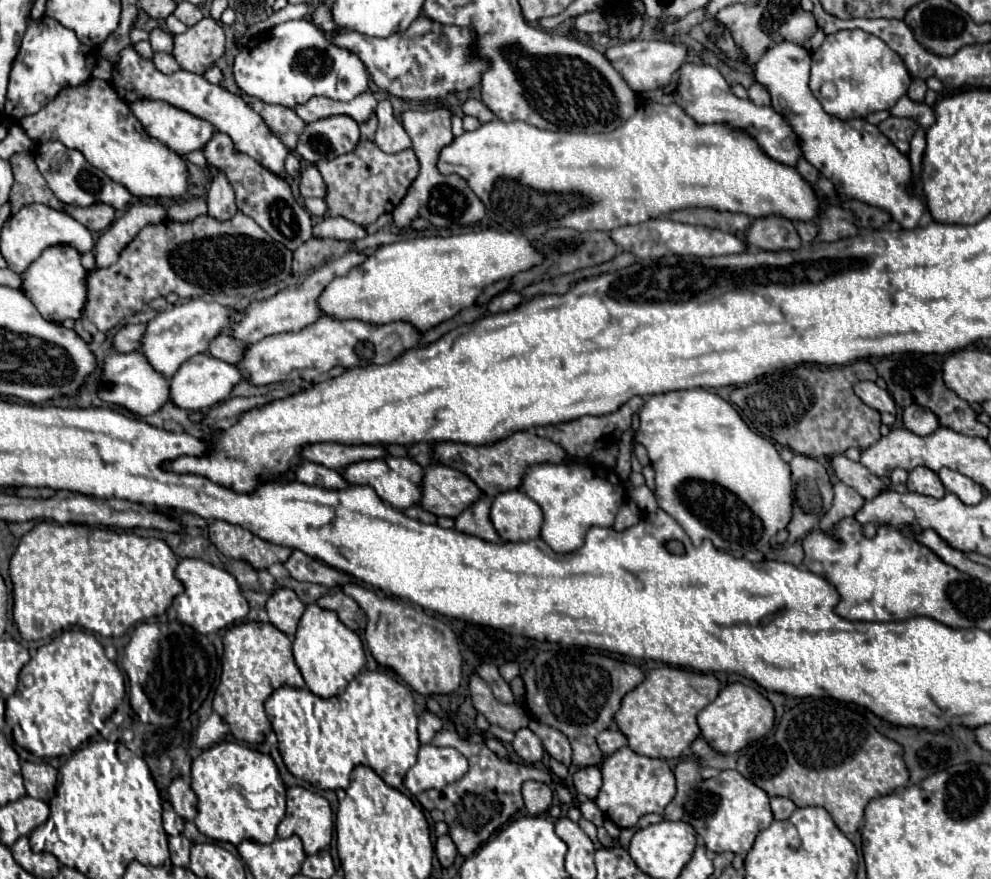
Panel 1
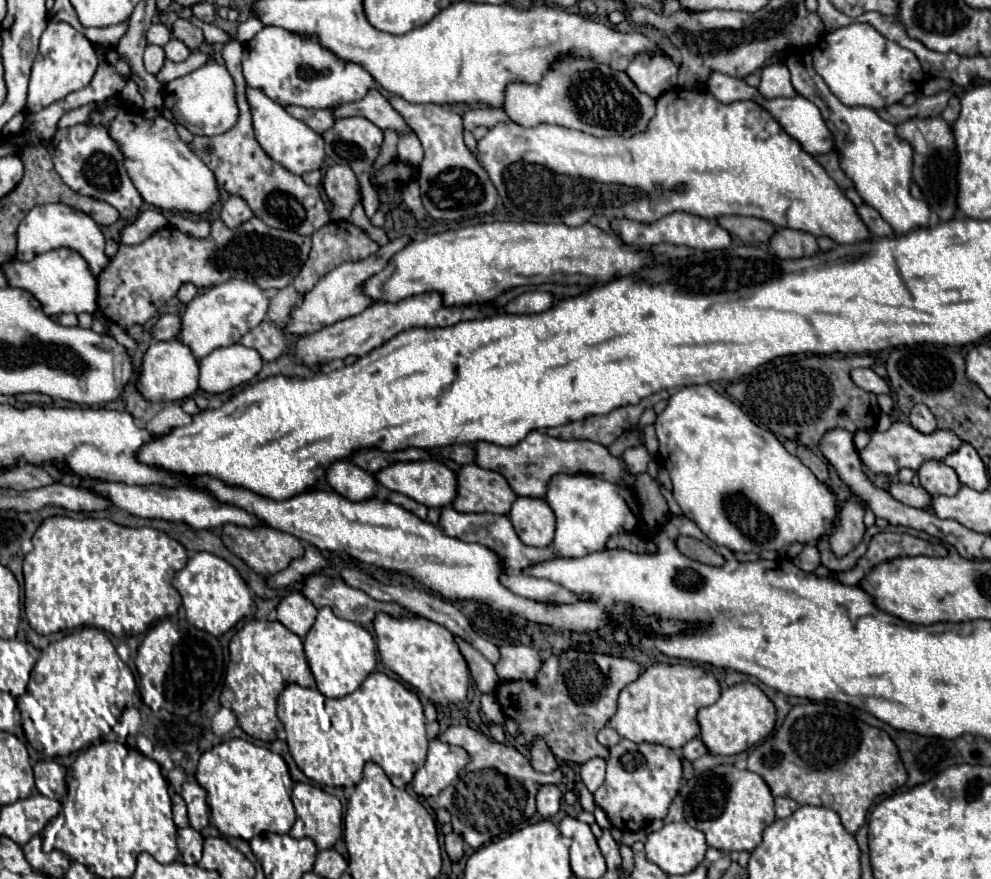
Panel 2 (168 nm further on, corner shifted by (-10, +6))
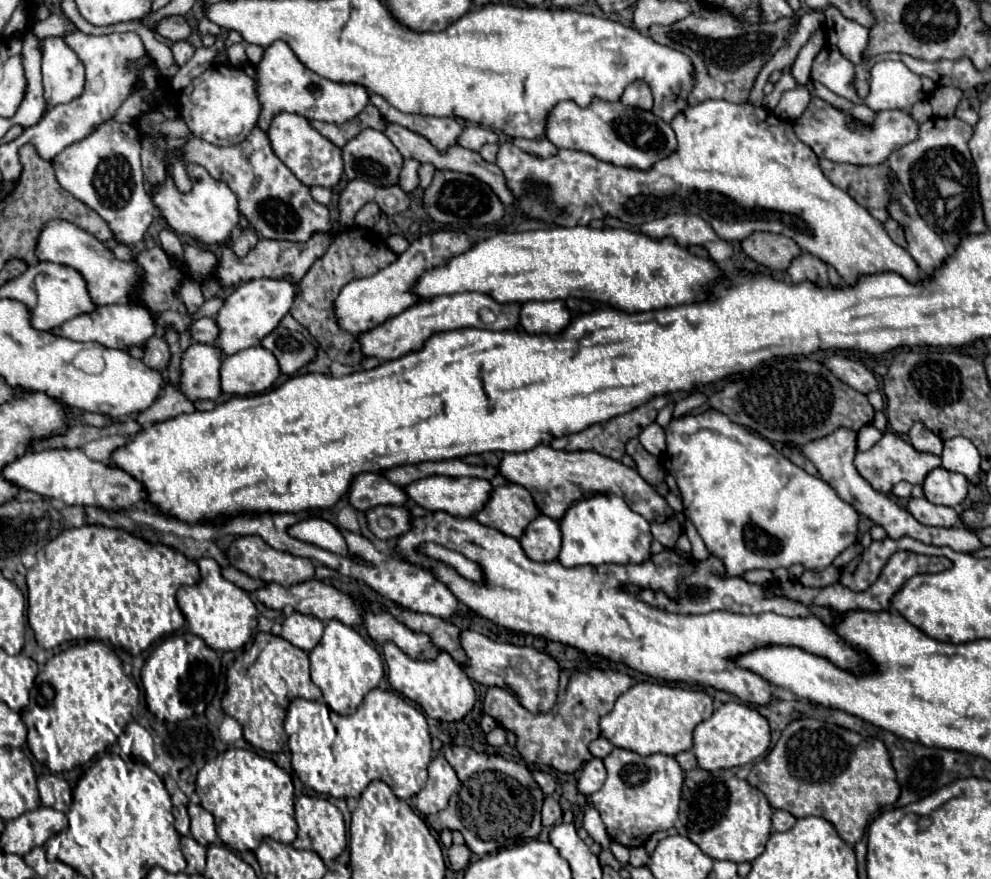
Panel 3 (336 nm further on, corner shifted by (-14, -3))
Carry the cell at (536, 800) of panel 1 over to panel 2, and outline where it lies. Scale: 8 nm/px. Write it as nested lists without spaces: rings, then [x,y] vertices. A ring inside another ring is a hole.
[[[542,786],[538,790],[536,802],[538,802],[538,814],[542,818],[550,818],[558,812],[560,808],[560,800],[562,800],[562,792],[558,790],[558,786]]]

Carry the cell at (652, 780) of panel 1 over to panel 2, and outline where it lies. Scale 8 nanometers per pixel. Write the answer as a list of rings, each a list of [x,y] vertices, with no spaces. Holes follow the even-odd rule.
[[[622,738],[610,748],[606,780],[594,792],[594,800],[606,812],[614,828],[622,832],[638,832],[650,822],[666,818],[668,808],[680,790],[680,778],[682,764],[674,750],[660,744],[636,744]]]

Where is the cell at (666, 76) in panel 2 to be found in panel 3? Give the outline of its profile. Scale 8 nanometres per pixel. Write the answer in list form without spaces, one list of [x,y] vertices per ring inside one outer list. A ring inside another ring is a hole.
[[[634,81],[632,85],[628,85],[628,89],[624,91],[622,99],[624,105],[632,105],[632,107],[640,107],[640,109],[652,109],[652,91],[648,89],[648,83],[644,81]]]

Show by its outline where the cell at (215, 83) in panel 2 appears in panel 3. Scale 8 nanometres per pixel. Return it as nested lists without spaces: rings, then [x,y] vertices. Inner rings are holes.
[[[216,63],[196,77],[180,93],[180,117],[188,125],[190,133],[212,145],[236,145],[242,143],[258,121],[260,105],[256,97],[256,85],[252,79],[254,67],[228,67]]]

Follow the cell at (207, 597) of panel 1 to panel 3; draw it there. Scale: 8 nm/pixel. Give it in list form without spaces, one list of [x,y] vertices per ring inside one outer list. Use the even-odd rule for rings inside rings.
[[[200,559],[200,581],[196,585],[184,585],[176,593],[176,601],[188,619],[190,631],[204,639],[204,643],[214,651],[234,651],[246,645],[256,629],[256,605],[244,589],[236,587],[222,577],[222,569],[214,559]]]

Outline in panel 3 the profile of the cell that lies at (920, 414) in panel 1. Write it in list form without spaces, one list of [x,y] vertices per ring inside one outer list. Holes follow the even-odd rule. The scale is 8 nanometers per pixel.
[[[916,423],[910,433],[910,443],[918,449],[918,451],[930,451],[934,455],[940,455],[942,453],[942,439],[938,435],[934,435],[930,429],[924,427],[924,423]]]

